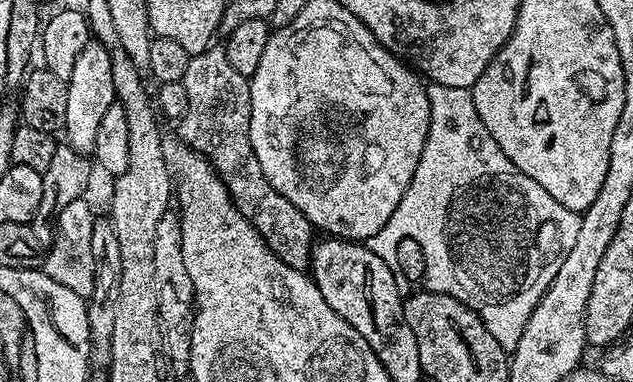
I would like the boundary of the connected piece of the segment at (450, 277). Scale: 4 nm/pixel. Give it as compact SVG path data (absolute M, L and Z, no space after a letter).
M430 83L426 85L426 94L430 100L428 139L424 143L420 163L416 163L416 175L412 175L412 183L408 183L408 191L404 191L396 211L392 211L392 219L388 219L386 229L389 232L394 232L398 239L409 239L420 243L420 251L424 251L424 263L426 264L424 285L429 292L448 295L452 299L464 303L480 318L484 327L488 327L488 331L492 331L492 339L496 339L496 343L500 343L502 349L513 351L520 343L520 335L524 335L524 327L530 321L532 311L536 311L536 303L540 303L540 299L548 291L552 279L556 279L556 271L560 271L560 263L566 258L566 253L572 251L572 247L576 243L576 231L580 231L582 218L579 214L568 211L568 207L556 203L556 199L552 199L552 195L548 195L548 191L544 191L544 187L540 187L540 183L536 183L536 179L528 179L528 175L524 175L524 171L520 171L520 167L512 164L508 155L504 155L504 151L500 151L496 139L492 139L492 135L488 135L488 127L484 127L484 123L476 111L474 94L471 90L464 87L444 87Z

